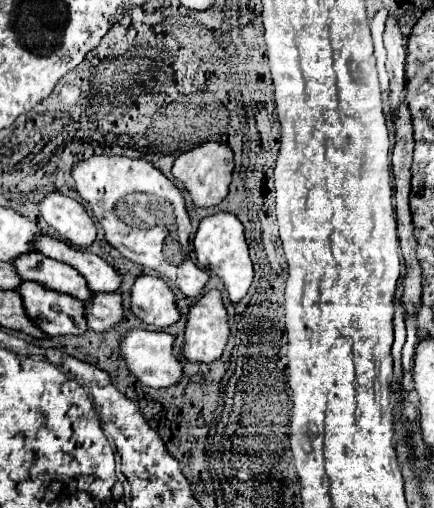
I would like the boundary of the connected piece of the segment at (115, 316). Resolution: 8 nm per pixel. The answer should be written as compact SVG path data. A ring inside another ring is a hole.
M118 292L112 294L94 294L94 298L86 304L86 318L88 326L94 332L108 332L116 324L124 320L122 298Z

